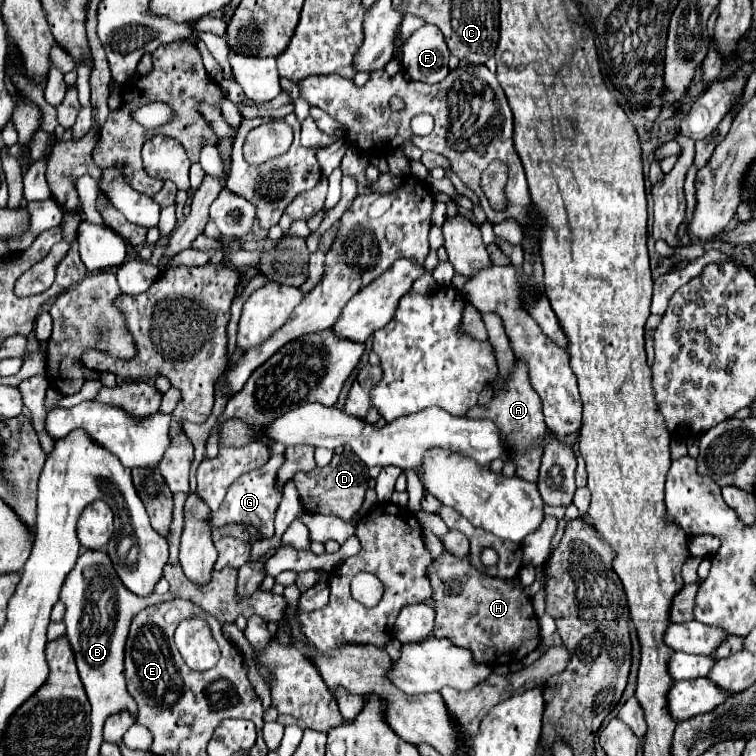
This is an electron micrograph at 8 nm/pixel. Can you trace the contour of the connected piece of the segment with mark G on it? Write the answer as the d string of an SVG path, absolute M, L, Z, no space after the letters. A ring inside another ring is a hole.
M272 455L264 467L244 473L240 479L236 479L220 509L210 513L210 527L218 529L226 525L252 525L264 539L270 539L274 535L274 515L282 499L282 495L276 491L276 469L282 463L282 455Z

